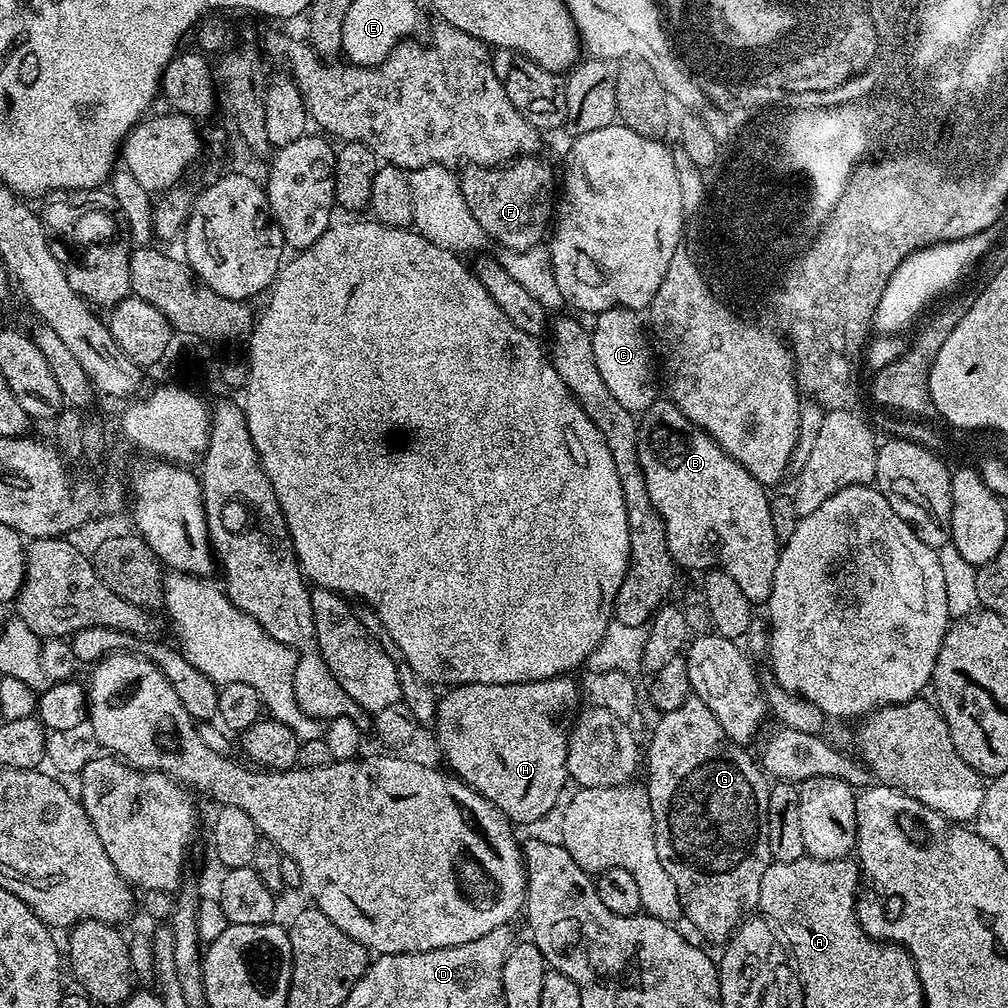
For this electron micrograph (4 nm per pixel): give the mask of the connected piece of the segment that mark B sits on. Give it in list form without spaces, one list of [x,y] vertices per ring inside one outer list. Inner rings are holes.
[[[657,398],[639,417],[636,441],[638,462],[646,478],[646,490],[650,490],[650,502],[664,523],[666,542],[673,561],[681,569],[721,568],[730,574],[730,578],[734,578],[734,582],[738,582],[742,594],[746,594],[753,606],[767,605],[770,590],[774,590],[774,570],[780,561],[782,546],[774,538],[774,526],[770,522],[770,496],[764,493],[767,492],[765,485],[756,481],[738,461],[724,453],[667,398]]]

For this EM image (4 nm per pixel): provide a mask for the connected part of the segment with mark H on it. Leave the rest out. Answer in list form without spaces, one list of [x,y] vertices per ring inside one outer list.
[[[565,674],[563,676],[555,676],[549,680],[518,682],[517,684],[457,684],[449,687],[447,691],[445,691],[448,693],[446,693],[445,696],[441,695],[436,701],[436,718],[434,723],[436,744],[440,747],[440,752],[444,755],[445,762],[449,764],[447,767],[450,769],[451,775],[455,776],[458,780],[464,781],[469,788],[473,788],[480,796],[485,796],[502,815],[508,817],[513,825],[532,824],[535,820],[542,819],[556,803],[558,803],[557,805],[561,803],[560,795],[564,792],[564,784],[567,785],[569,783],[569,778],[568,734],[566,724],[563,724],[560,719],[562,719],[568,711],[571,713],[573,709],[581,703],[581,701],[579,702],[580,688],[572,679],[573,677],[571,675]]]

